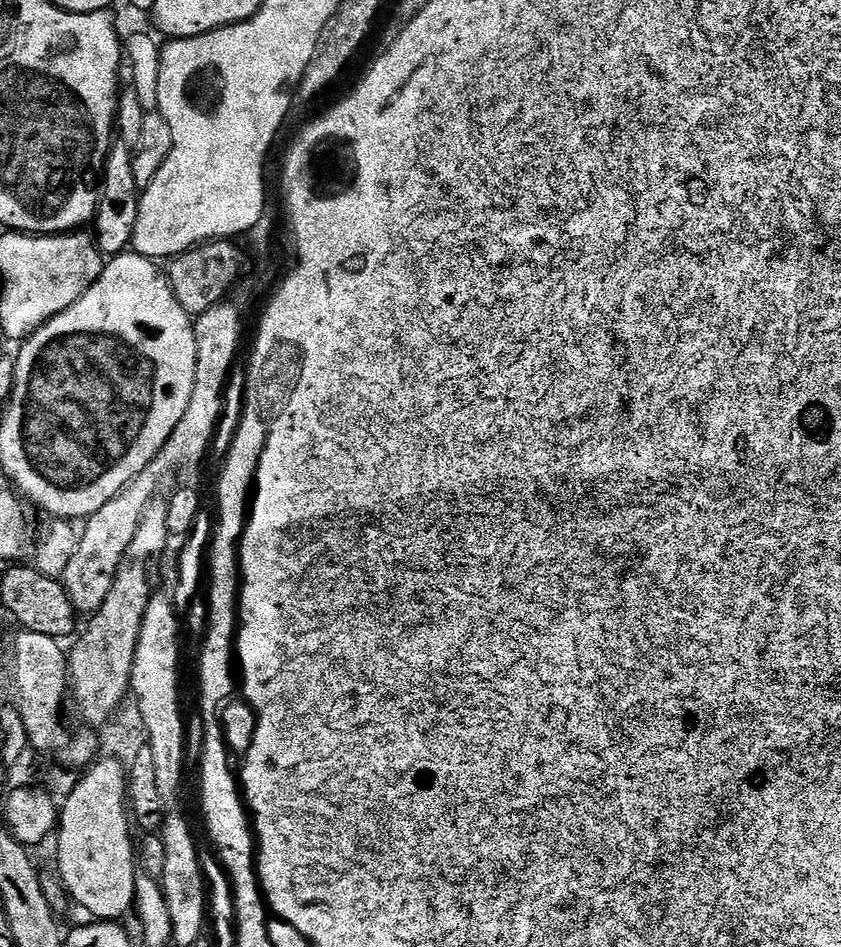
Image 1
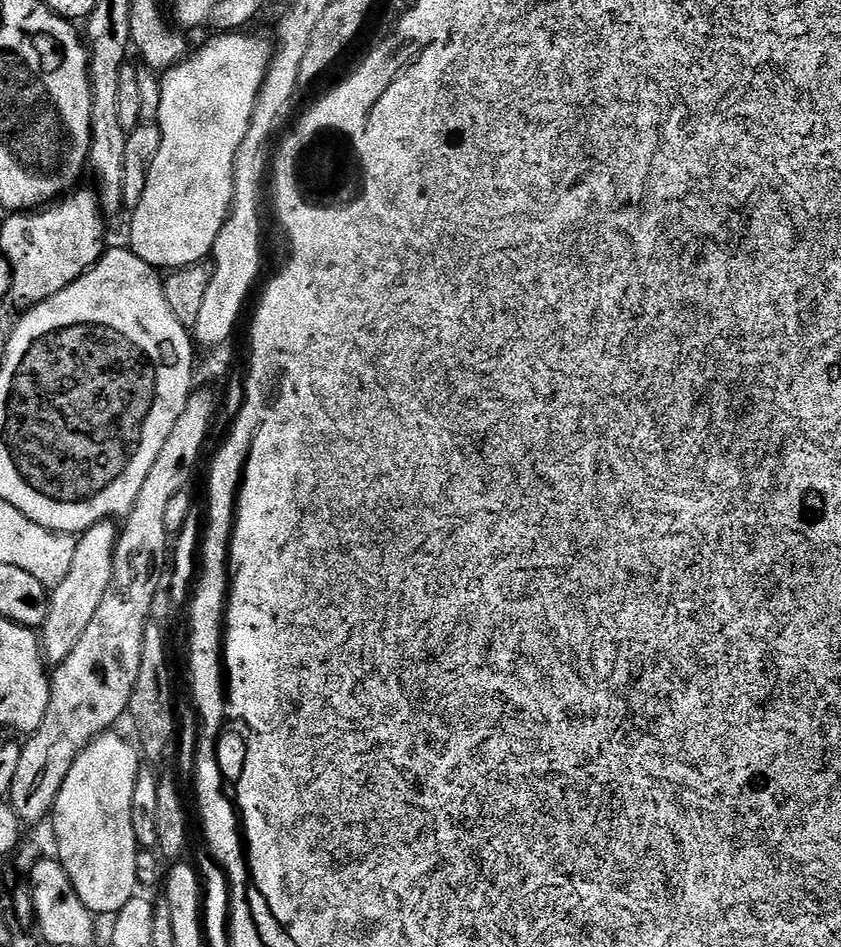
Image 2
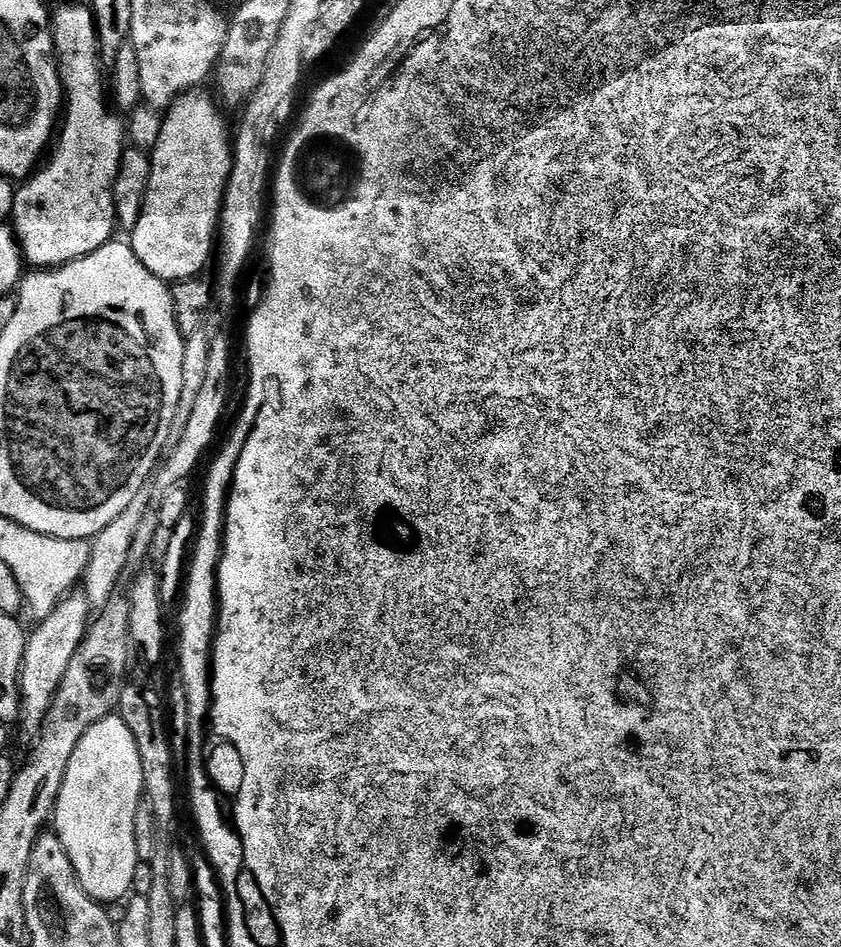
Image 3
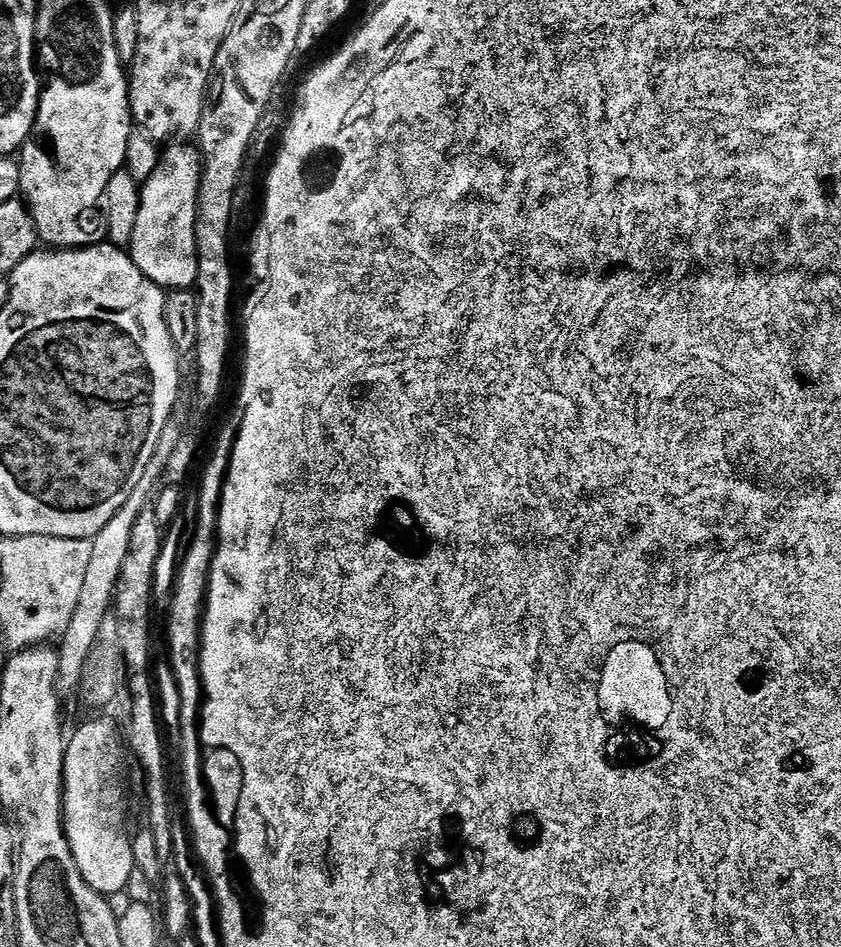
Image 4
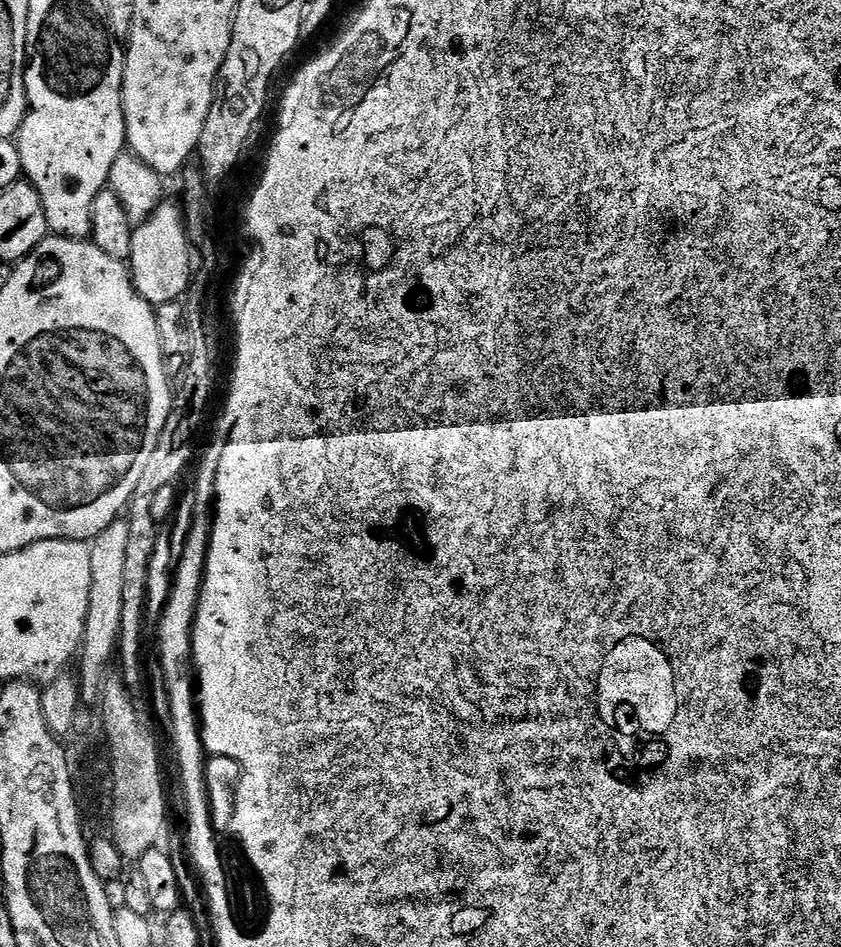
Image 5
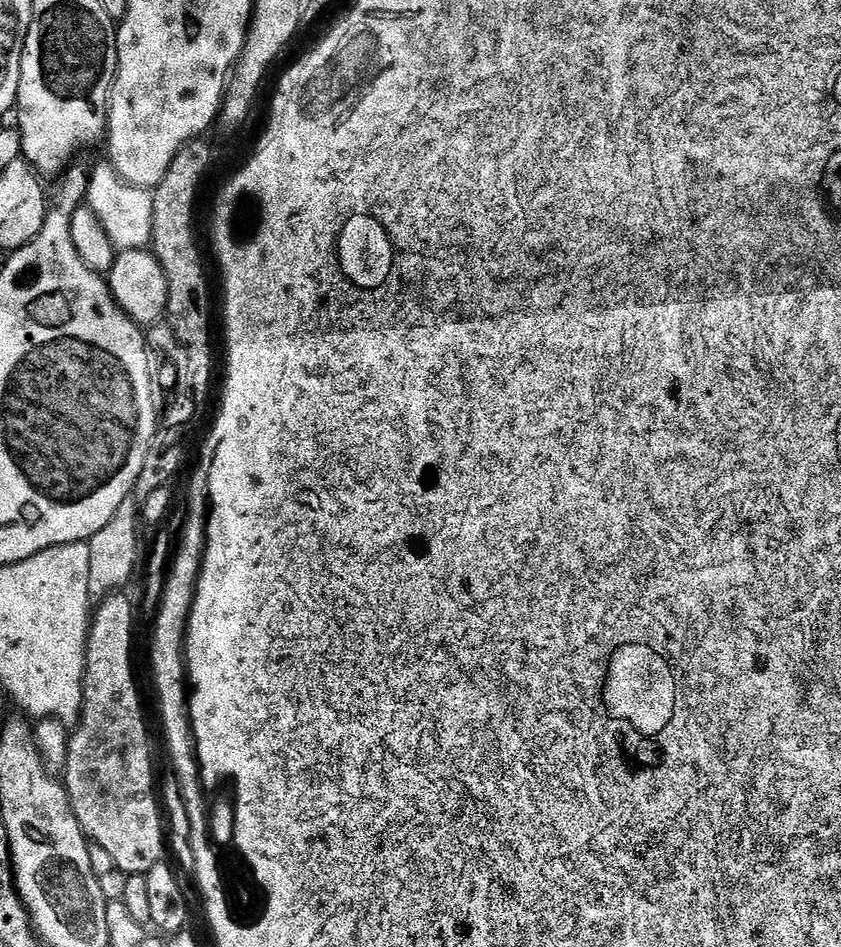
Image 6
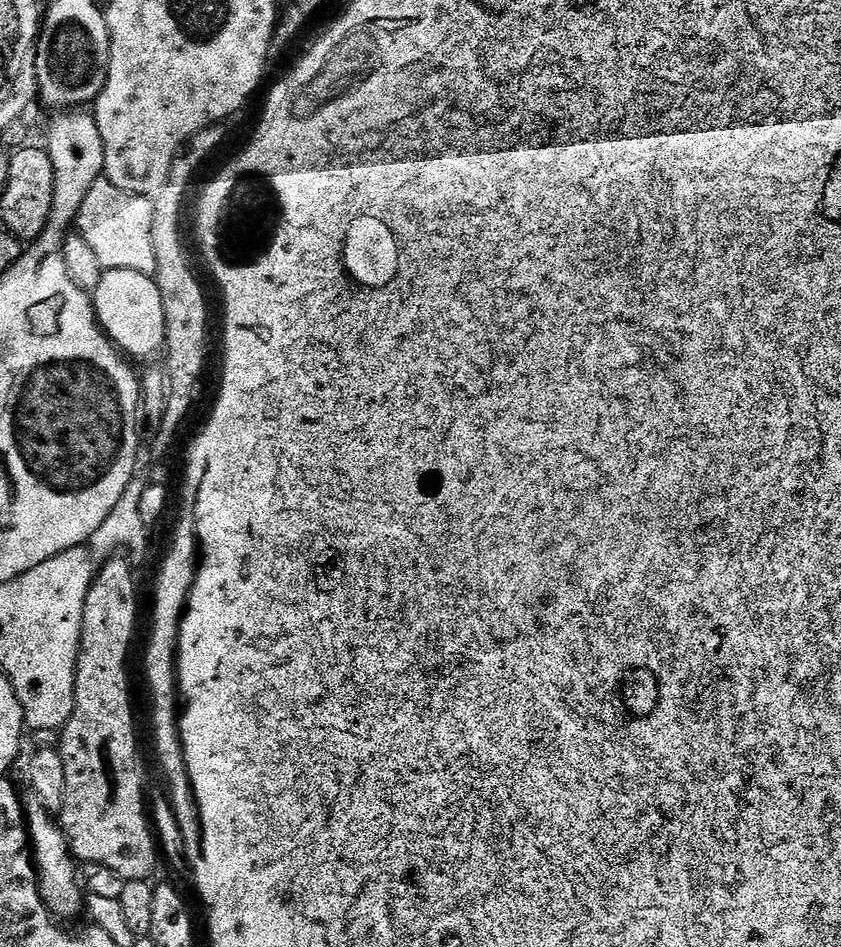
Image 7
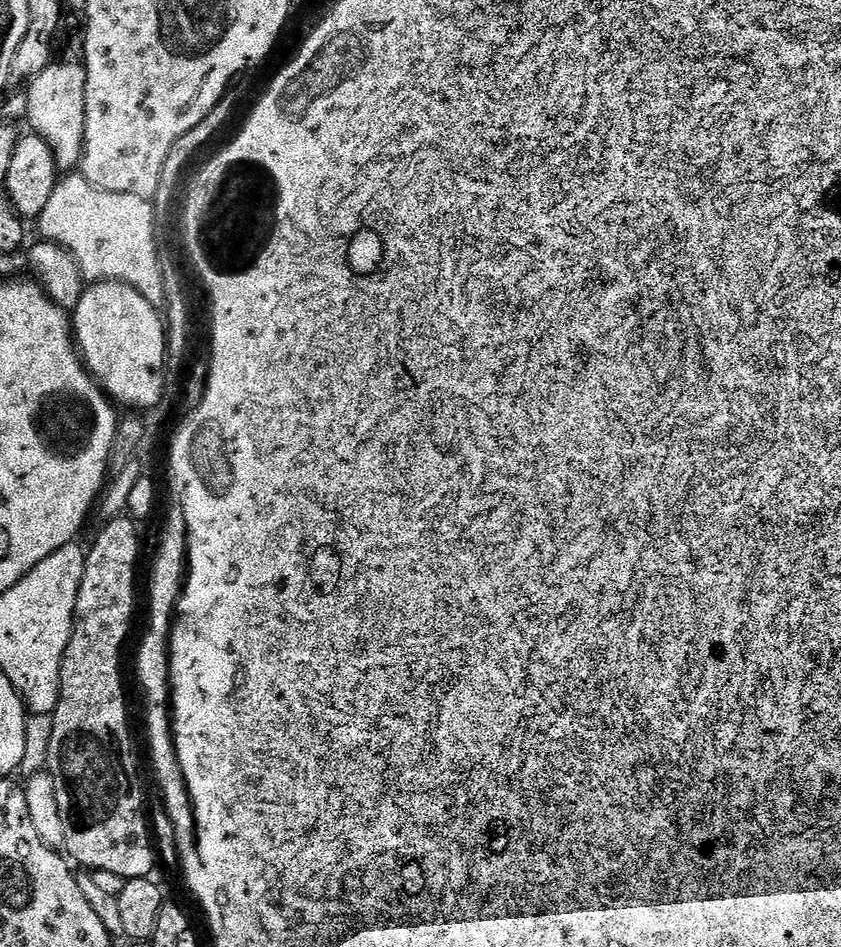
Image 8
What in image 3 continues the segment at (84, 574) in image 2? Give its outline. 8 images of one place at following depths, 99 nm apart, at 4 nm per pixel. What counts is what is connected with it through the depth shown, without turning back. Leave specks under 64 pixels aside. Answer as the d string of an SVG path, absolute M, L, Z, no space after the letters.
M76 590L64 597L59 606L48 616L39 621L36 629L29 631L24 645L24 661L20 667L20 715L21 724L31 734L39 733L44 724L46 714L56 697L56 691L62 686L62 678L66 678L66 666L70 666L70 658L84 641L90 625L90 605L83 591Z

